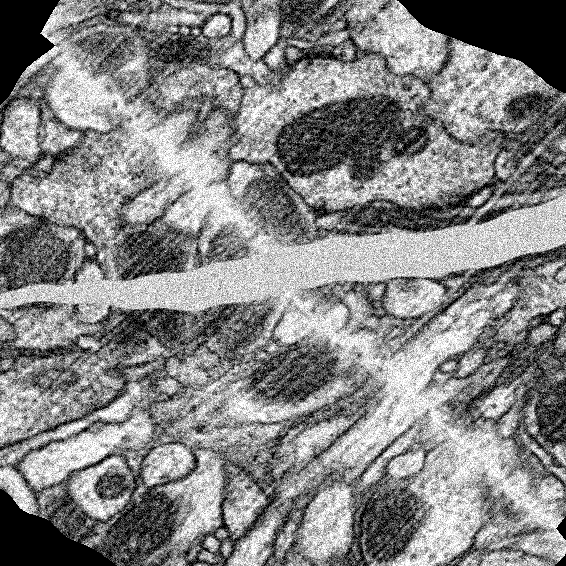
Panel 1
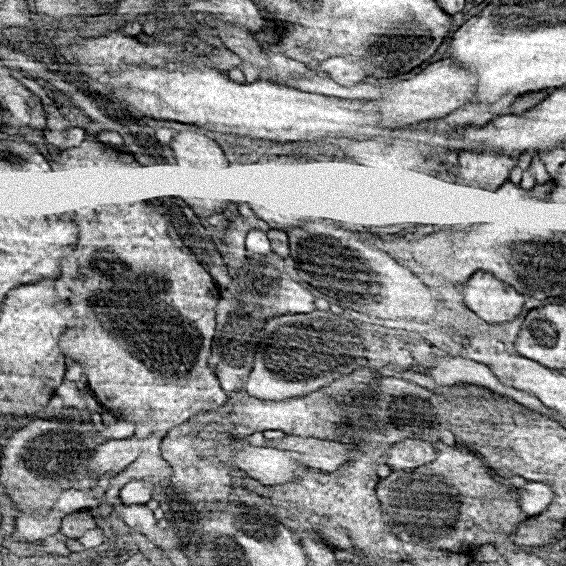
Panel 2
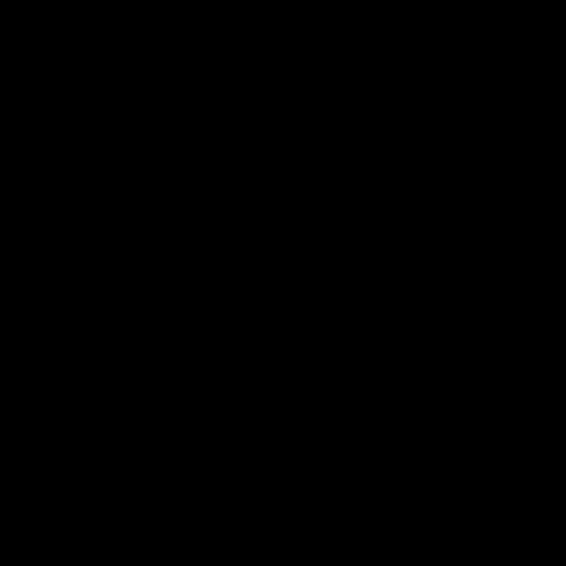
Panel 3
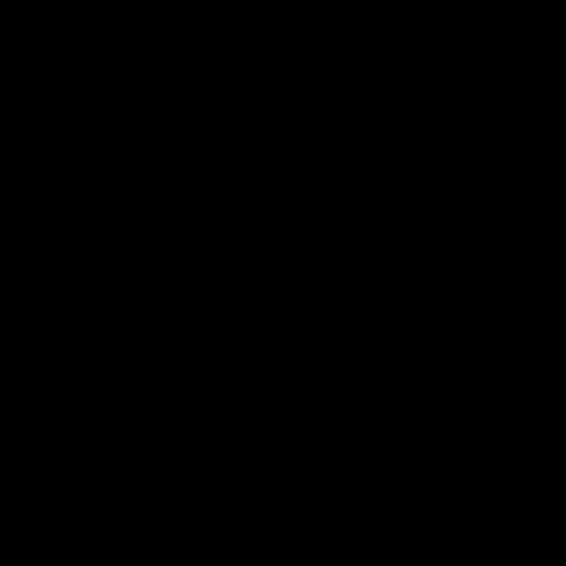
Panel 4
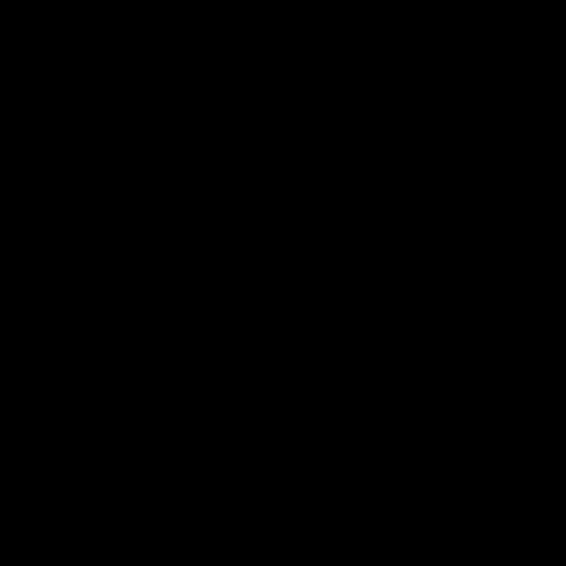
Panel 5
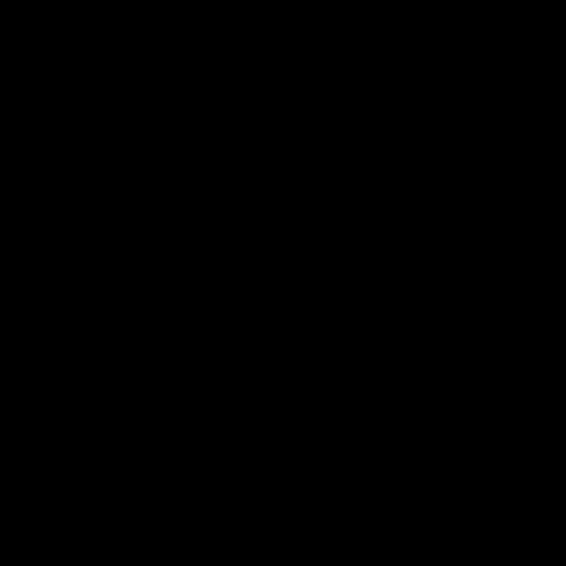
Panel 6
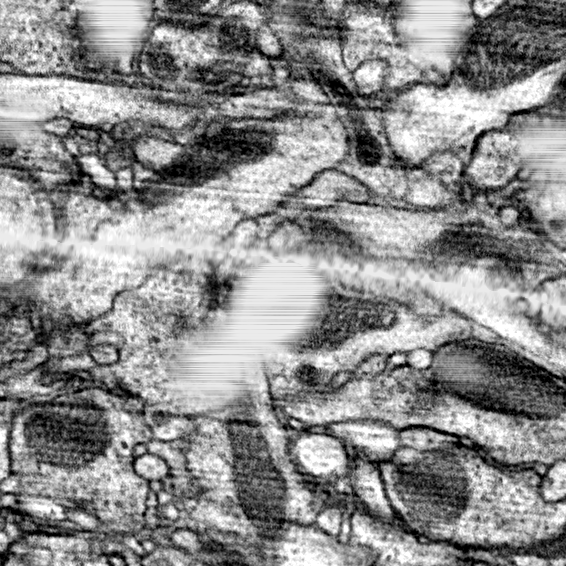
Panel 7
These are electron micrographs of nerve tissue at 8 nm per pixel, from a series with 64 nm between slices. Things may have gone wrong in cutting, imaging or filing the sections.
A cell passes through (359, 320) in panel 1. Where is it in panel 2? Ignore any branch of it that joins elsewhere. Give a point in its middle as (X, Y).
(235, 238)

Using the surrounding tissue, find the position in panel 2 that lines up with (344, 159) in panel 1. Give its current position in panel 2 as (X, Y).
(162, 303)

